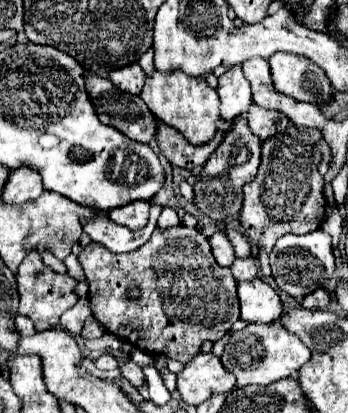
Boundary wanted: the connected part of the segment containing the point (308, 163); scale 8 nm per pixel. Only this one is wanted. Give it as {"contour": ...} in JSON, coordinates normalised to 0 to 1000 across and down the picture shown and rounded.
{"contour":[[[845,300],[822,310],[822,320],[805,320],[805,329],[782,329],[782,339],[753,344],[753,392],[741,407],[736,431],[724,446],[701,446],[701,494],[690,508],[690,547],[701,552],[701,567],[741,596],[741,625],[747,625],[747,654],[759,668],[776,668],[776,639],[770,620],[793,591],[793,581],[816,567],[885,567],[920,552],[920,542],[937,528],[937,479],[925,470],[931,460],[931,431],[914,416],[914,397],[925,392],[925,368],[914,349],[891,334],[885,320],[856,320]]]}

